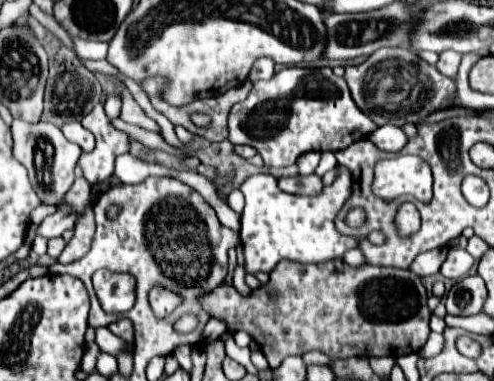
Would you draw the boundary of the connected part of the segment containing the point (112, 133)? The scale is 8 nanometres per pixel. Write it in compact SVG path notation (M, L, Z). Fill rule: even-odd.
M98 104L82 126L96 136L96 148L80 156L78 166L90 184L108 180L114 174L114 160L130 150L130 138L122 138L122 130L114 128L104 112L104 104Z

